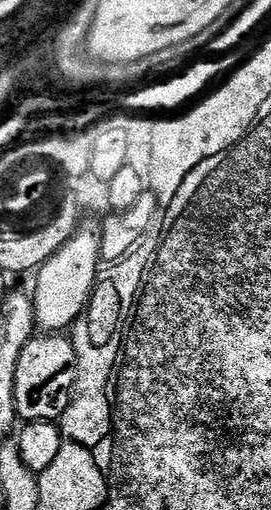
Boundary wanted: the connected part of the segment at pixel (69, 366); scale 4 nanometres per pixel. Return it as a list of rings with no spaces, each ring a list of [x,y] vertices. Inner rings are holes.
[[[38,334],[24,346],[16,366],[16,410],[23,421],[61,421],[78,377],[74,341],[66,334]]]

